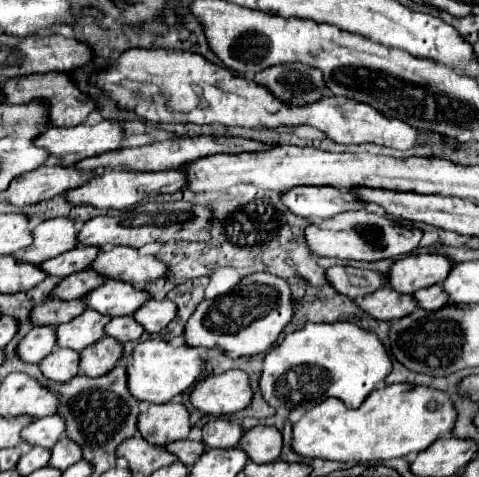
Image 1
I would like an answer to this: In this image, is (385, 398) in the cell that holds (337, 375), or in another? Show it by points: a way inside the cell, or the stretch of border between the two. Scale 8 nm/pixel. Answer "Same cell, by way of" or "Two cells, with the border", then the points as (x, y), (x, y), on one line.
Two cells, with the border (308, 410), (314, 408), (319, 402), (322, 402), (325, 398), (338, 398), (347, 408), (358, 408), (368, 398), (368, 395), (377, 387)

